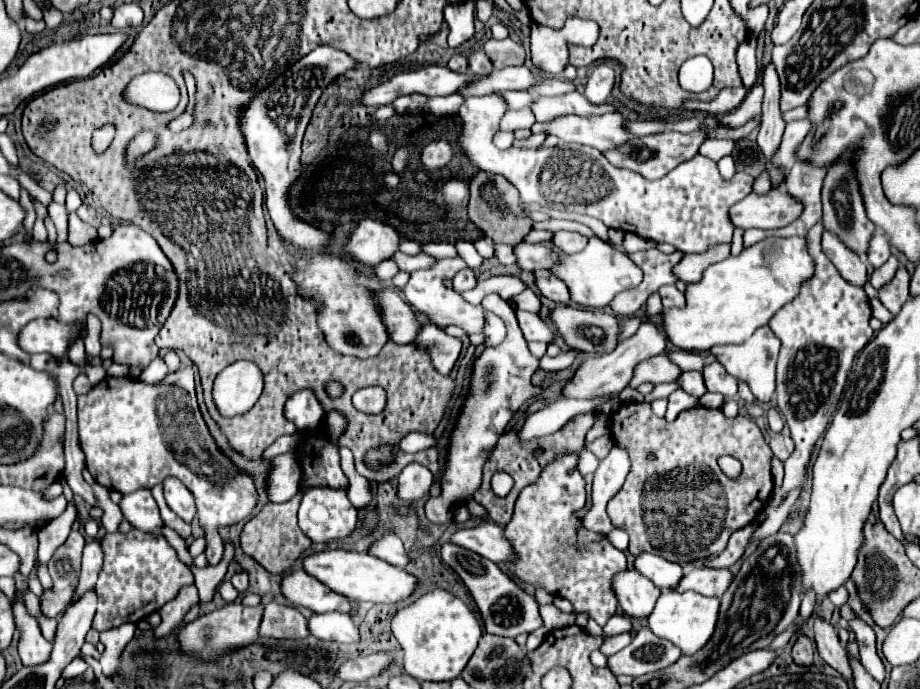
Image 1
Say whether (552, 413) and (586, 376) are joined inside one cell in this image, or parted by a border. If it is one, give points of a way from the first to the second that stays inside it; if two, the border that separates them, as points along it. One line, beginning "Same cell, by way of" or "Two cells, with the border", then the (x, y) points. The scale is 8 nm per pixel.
Two cells, with the border (563, 385), (562, 395), (567, 399), (594, 399), (596, 397), (603, 397), (604, 395), (610, 394), (619, 395)

